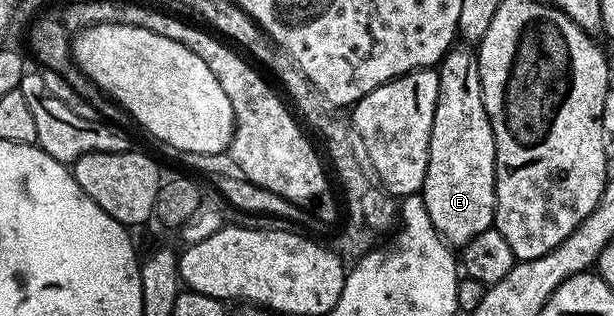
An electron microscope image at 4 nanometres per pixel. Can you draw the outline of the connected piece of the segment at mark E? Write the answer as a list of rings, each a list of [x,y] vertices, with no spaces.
[[[456,45],[448,50],[437,69],[437,108],[433,112],[429,160],[421,193],[433,228],[444,242],[462,248],[473,236],[492,229],[495,221],[495,137],[485,112],[476,51]]]

